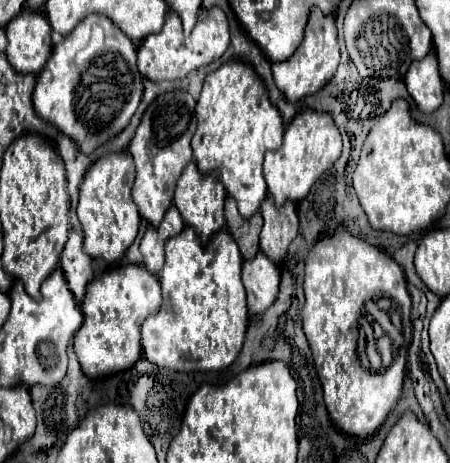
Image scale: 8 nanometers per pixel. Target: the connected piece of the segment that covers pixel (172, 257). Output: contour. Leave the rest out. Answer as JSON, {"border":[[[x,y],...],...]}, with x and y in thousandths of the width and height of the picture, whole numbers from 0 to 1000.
{"border":[[[422,488],[404,497],[404,510],[387,510],[364,527],[364,575],[356,587],[360,613],[360,670],[329,683],[316,700],[316,756],[320,773],[356,795],[391,803],[462,803],[511,790],[538,756],[542,721],[551,704],[547,631],[533,605],[538,553],[507,501],[484,501],[467,527],[449,531]]]}

